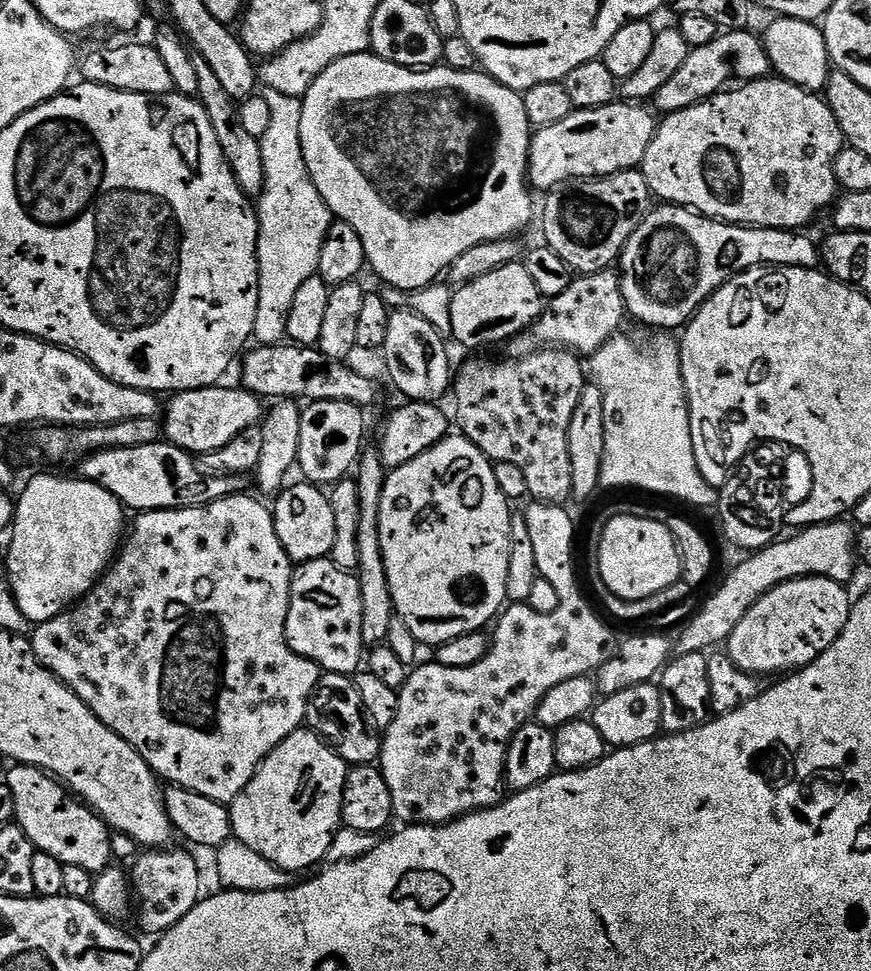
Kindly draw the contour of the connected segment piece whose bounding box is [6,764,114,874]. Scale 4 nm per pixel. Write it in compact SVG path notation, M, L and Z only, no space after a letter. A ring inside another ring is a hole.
M16 764L9 770L6 783L14 798L15 823L19 824L26 834L26 838L30 838L36 851L54 854L54 858L58 858L64 865L82 866L82 870L90 870L94 874L103 872L113 863L113 833L110 831L108 823L94 809L89 808L79 799L73 798L69 789L55 776L42 771L40 768L32 768L28 764Z

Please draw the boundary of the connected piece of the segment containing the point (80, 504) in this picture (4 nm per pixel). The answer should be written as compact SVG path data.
M36 476L24 488L24 493L16 500L16 519L10 529L12 541L8 544L8 584L12 587L18 610L28 620L29 625L45 624L61 612L88 595L93 584L104 575L122 544L122 533L126 528L126 509L115 498L99 500L88 491L94 488L93 481L83 478L64 480L60 488L48 488L44 476Z

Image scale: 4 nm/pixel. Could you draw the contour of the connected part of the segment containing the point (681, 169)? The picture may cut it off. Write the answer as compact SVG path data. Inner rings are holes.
M765 78L762 80L749 80L733 87L731 90L721 90L708 100L683 108L677 112L667 113L657 123L656 133L644 155L642 171L648 183L649 193L657 196L657 201L669 204L678 204L691 208L708 216L712 220L723 220L725 224L739 224L741 226L755 226L758 228L783 228L785 230L800 230L803 224L808 224L823 208L831 209L838 200L838 185L836 183L836 159L838 154L846 147L846 141L834 114L830 110L828 101L817 93L808 92L789 80L779 78Z

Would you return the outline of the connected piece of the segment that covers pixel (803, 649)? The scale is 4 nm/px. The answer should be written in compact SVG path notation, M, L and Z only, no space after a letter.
M804 576L801 580L787 580L784 584L776 585L762 599L754 602L754 606L744 615L738 632L748 640L738 641L736 648L729 647L728 657L744 672L751 672L753 676L761 678L767 677L767 672L788 674L813 664L827 650L829 642L840 637L850 618L854 600L853 597L848 597L848 590L845 585L833 584L829 576Z

